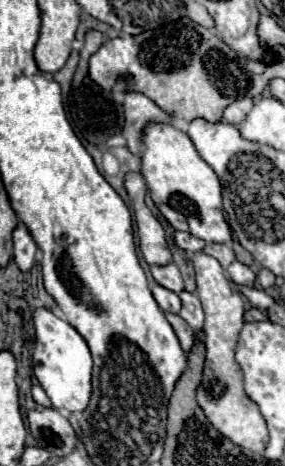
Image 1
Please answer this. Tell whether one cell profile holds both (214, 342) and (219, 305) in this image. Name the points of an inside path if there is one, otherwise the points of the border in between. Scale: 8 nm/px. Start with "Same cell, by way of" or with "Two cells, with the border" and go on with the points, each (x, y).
Same cell, by way of (215, 333)

